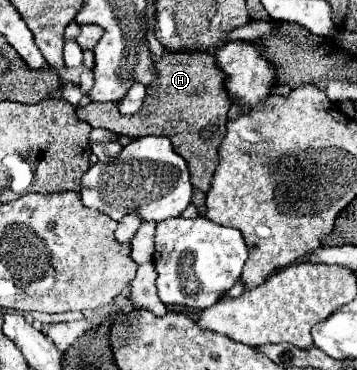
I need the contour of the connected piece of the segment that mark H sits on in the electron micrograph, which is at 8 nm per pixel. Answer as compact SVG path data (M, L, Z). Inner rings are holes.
M168 52L154 64L158 78L148 86L141 110L134 116L122 116L118 104L90 102L76 108L76 116L92 128L106 128L130 138L138 136L166 136L174 150L186 160L192 184L208 192L214 168L218 164L218 146L226 134L226 114L232 106L224 88L224 72L218 70L216 60L208 52Z

